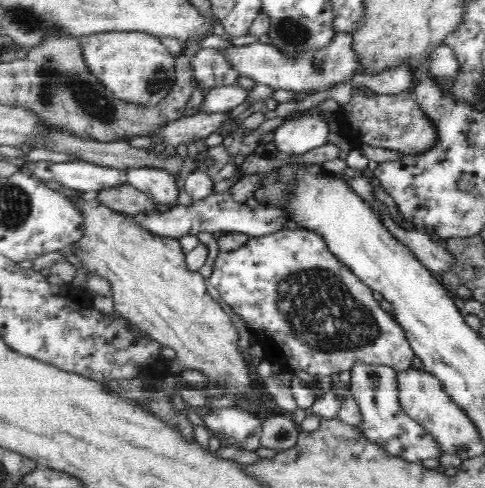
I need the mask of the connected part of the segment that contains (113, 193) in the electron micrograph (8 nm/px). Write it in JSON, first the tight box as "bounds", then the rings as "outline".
{"bounds":[94,184,157,216],"outline":[[[122,184],[118,188],[102,189],[94,194],[98,203],[124,215],[134,216],[136,213],[157,211],[156,205],[144,192],[134,186]]]}

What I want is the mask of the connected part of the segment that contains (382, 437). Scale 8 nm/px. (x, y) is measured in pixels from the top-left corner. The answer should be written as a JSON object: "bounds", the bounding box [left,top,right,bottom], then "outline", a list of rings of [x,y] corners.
{"bounds":[347,363,442,463],"outline":[[[360,363],[355,364],[350,371],[350,389],[347,393],[358,403],[362,418],[360,429],[371,443],[376,443],[388,454],[408,462],[418,463],[426,458],[438,459],[442,455],[438,440],[434,440],[434,436],[422,424],[406,415],[402,409],[394,369],[381,364]]]}

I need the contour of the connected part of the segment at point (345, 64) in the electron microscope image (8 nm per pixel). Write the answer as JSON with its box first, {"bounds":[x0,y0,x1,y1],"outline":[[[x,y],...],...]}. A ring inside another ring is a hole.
{"bounds":[222,32,358,94],"outline":[[[338,32],[333,41],[315,51],[308,51],[298,56],[293,56],[280,51],[280,48],[272,43],[263,44],[260,41],[243,46],[230,46],[222,49],[222,55],[230,61],[230,65],[238,70],[240,76],[247,76],[256,84],[266,84],[273,89],[283,88],[294,93],[305,92],[310,94],[326,90],[340,82],[347,82],[358,72],[358,57],[352,49],[352,35],[347,32]]]}

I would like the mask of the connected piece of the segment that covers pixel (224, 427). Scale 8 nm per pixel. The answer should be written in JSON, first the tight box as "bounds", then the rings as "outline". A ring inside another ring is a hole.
{"bounds":[202,407,262,451],"outline":[[[227,407],[211,410],[202,415],[202,420],[211,433],[222,432],[227,438],[234,438],[244,449],[255,451],[262,447],[260,433],[262,420],[248,410]]]}

